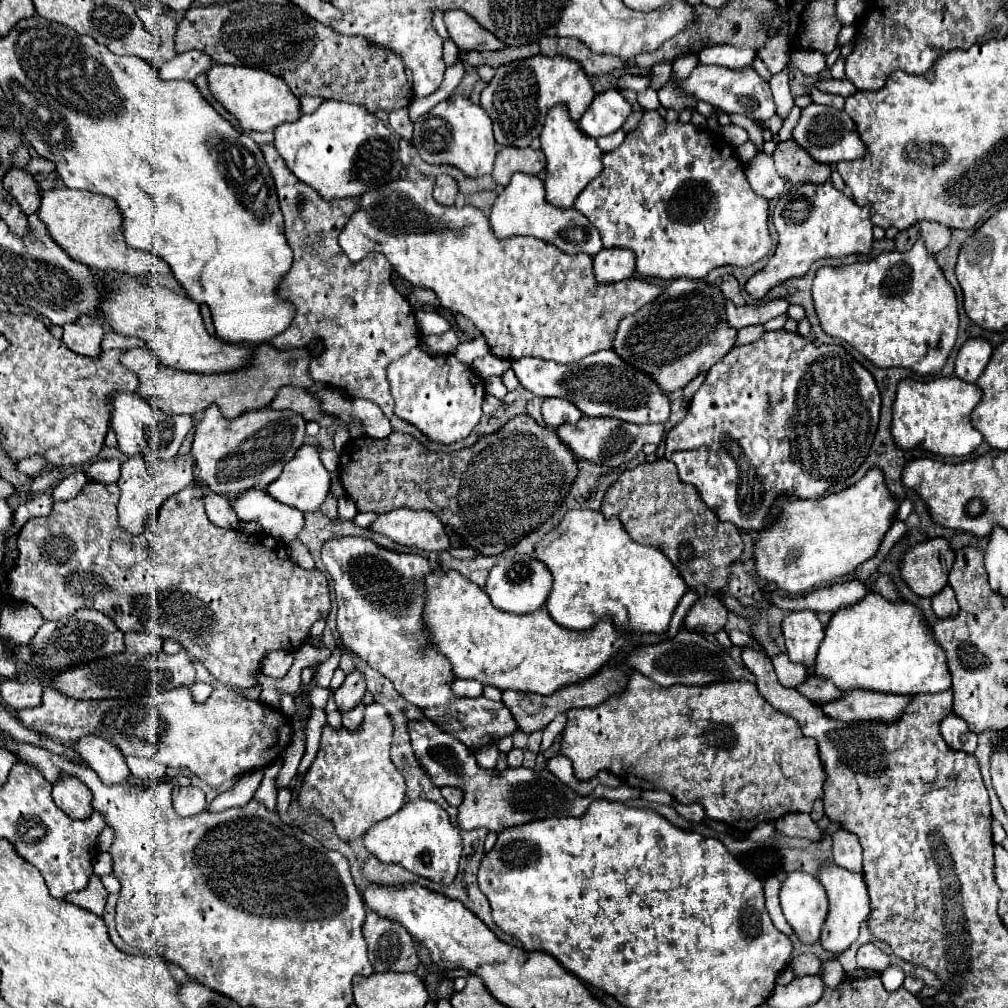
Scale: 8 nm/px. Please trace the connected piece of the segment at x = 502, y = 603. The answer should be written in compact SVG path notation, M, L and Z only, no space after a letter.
M516 554L510 558L502 558L490 570L484 590L498 610L510 612L510 614L530 614L538 608L544 608L552 590L552 576L550 576L550 570L534 556L530 558L528 554Z

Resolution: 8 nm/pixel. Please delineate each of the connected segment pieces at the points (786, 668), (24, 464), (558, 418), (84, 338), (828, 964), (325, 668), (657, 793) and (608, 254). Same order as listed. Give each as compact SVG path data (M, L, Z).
M778 654L772 658L778 682L784 688L798 688L800 684L804 684L808 680L808 668L802 664L794 664L790 662L790 658L786 654Z
M32 456L32 458L24 458L20 462L16 462L16 468L28 476L38 476L48 464L42 462L42 456Z
M546 398L542 404L542 416L546 426L558 428L562 424L576 424L582 418L582 412L578 412L578 408L574 408L568 400Z
M78 316L76 322L64 324L64 344L82 356L98 356L104 328L96 316Z
M836 956L822 962L822 982L824 982L826 986L838 986L844 976L846 976L846 972L844 972L844 968L840 966L840 962L838 962Z
M342 648L332 650L332 656L316 668L316 672L314 672L314 676L312 676L312 684L314 684L314 686L328 688L328 684L330 684L330 680L332 680L332 670L336 670L336 668L338 668L340 654L342 654Z
M650 790L650 792L642 792L642 798L644 800L650 800L650 802L658 802L658 804L666 804L666 806L672 806L674 798L664 792L664 790Z
M604 248L594 256L594 274L602 284L634 276L634 252L626 248Z

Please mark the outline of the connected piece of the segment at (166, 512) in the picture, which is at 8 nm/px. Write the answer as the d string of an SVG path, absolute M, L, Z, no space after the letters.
M88 482L82 492L72 498L72 500L64 500L64 502L54 502L54 508L50 512L50 516L44 518L32 518L24 524L20 538L18 538L18 562L14 566L14 570L10 572L10 596L18 602L28 602L32 606L36 606L42 616L46 620L58 620L62 616L74 614L78 608L94 608L104 612L106 616L110 616L120 630L124 632L148 632L154 634L162 640L176 640L180 642L186 652L200 664L204 664L208 668L208 672L226 686L234 686L234 688L252 688L256 686L254 680L254 672L260 670L260 662L262 658L272 652L272 650L288 650L294 652L306 638L308 638L308 630L310 626L324 618L326 612L330 612L330 596L328 596L328 580L320 570L304 570L296 564L292 564L288 560L286 554L286 546L278 540L274 540L272 536L266 536L264 532L258 534L242 534L240 530L232 530L232 528L218 528L214 526L206 512L204 512L204 502L202 502L202 490L196 484L190 484L188 488L184 488L182 492L178 492L176 496L170 496L170 500L166 500L166 504L162 504L162 508L158 508L156 512L156 520L152 524L148 524L148 530L142 536L130 536L126 530L118 528L118 486L116 484L102 484L102 482Z

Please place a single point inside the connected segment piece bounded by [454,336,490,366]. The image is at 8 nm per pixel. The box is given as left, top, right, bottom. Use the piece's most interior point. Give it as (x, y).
(468, 352)

